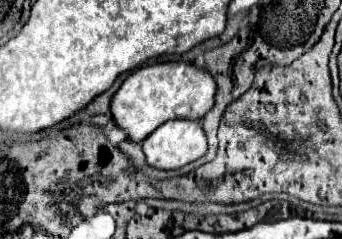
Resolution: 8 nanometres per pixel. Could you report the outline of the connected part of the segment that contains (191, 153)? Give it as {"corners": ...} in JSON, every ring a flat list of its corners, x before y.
{"corners":[[176,118,154,130,144,140,142,148,150,166,176,170,202,158,208,150,208,144,198,120]]}

